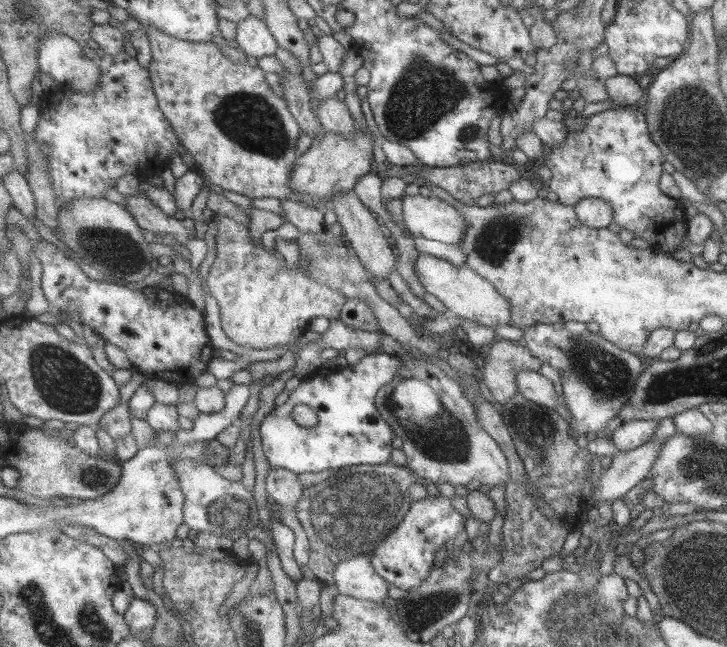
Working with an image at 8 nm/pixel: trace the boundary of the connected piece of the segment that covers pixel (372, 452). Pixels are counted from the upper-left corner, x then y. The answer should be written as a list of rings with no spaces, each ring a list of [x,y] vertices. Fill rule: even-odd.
[[[371,353],[361,358],[354,366],[348,366],[343,370],[328,370],[322,364],[317,366],[317,372],[311,378],[301,380],[300,385],[290,394],[285,404],[274,407],[259,426],[262,447],[270,469],[287,469],[297,474],[304,472],[321,472],[329,469],[343,470],[343,467],[351,467],[360,463],[383,465],[390,461],[391,438],[394,430],[385,419],[381,418],[373,405],[374,394],[377,390],[391,382],[401,367],[399,357],[391,354]],[[298,404],[308,405],[317,412],[317,425],[309,428],[297,424],[291,416],[293,408]]]

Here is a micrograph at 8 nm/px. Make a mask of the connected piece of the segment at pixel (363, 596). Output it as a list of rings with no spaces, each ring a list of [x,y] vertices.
[[[369,554],[340,562],[335,574],[340,594],[379,605],[383,605],[383,599],[388,596],[388,582],[374,570]]]

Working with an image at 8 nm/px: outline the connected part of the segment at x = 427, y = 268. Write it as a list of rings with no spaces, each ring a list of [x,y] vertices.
[[[418,253],[415,272],[426,292],[442,302],[453,320],[465,319],[491,329],[496,326],[509,325],[509,321],[511,321],[510,302],[500,295],[486,278],[480,277],[465,262],[460,266],[453,266],[447,260],[427,253]]]

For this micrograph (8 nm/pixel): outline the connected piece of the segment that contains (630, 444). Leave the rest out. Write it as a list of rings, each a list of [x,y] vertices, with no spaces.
[[[633,420],[622,423],[612,432],[612,443],[619,453],[638,448],[653,434],[658,420]]]

